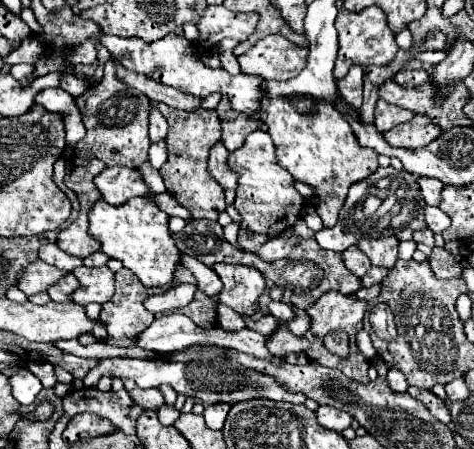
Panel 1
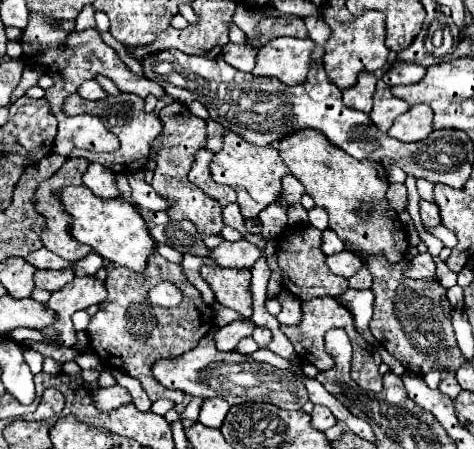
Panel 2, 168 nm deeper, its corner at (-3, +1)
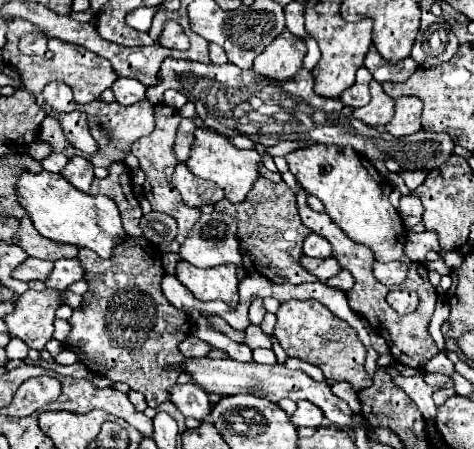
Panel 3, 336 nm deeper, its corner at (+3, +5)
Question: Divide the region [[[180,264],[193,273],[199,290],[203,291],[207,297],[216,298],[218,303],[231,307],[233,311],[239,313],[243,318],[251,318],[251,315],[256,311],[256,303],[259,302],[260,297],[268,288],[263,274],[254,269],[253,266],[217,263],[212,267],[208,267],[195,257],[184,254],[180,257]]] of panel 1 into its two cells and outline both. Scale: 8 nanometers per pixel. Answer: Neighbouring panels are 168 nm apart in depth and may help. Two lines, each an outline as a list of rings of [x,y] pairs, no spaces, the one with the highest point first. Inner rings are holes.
[[[184,254],[180,257],[180,264],[193,273],[199,290],[203,291],[207,297],[218,298],[219,293],[222,291],[222,282],[212,267],[204,265],[191,255]]]
[[[217,263],[212,268],[222,282],[218,303],[231,307],[243,318],[251,318],[256,303],[268,288],[263,274],[247,265]]]

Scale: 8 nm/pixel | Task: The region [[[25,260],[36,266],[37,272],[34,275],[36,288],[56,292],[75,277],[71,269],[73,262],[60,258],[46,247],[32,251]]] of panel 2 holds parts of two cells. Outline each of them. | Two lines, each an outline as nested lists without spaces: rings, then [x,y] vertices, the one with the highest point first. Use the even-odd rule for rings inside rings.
[[[46,247],[32,251],[28,257],[25,257],[25,260],[36,266],[36,269],[64,270],[71,269],[73,264],[73,262],[64,260],[57,254],[50,252]]]
[[[37,269],[34,275],[34,283],[36,288],[48,290],[51,293],[64,288],[75,277],[72,269],[50,270]]]

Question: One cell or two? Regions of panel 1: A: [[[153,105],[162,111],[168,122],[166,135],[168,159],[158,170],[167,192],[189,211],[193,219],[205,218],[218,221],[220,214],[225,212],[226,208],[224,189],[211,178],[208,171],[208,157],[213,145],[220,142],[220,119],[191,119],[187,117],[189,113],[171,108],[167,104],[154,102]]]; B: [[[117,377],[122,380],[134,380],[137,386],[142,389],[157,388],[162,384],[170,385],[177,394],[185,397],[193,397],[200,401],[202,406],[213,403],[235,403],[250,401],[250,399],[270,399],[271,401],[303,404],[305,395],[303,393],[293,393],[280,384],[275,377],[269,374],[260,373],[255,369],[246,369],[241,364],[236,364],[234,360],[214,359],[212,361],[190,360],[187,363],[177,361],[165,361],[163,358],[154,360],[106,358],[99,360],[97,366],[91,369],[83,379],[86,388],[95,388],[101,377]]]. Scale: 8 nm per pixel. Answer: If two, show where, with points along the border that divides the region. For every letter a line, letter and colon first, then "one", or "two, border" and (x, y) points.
A: one
B: one

